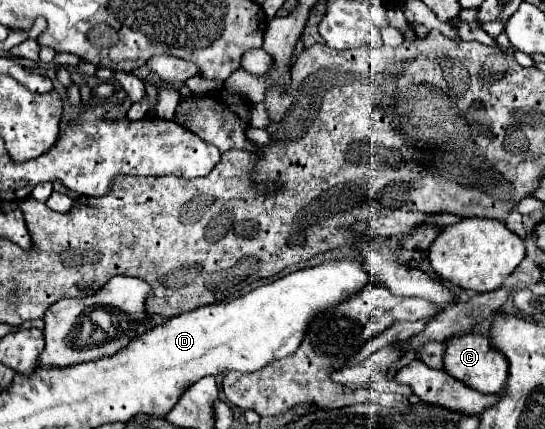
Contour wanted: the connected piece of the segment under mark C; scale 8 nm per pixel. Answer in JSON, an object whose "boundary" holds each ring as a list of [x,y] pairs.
{"boundary":[[[468,333],[468,335],[460,335],[460,337],[446,341],[444,371],[480,393],[500,395],[502,387],[508,379],[508,359],[504,359],[504,355],[500,355],[500,351],[490,347],[488,337],[484,337],[480,333]]]}

